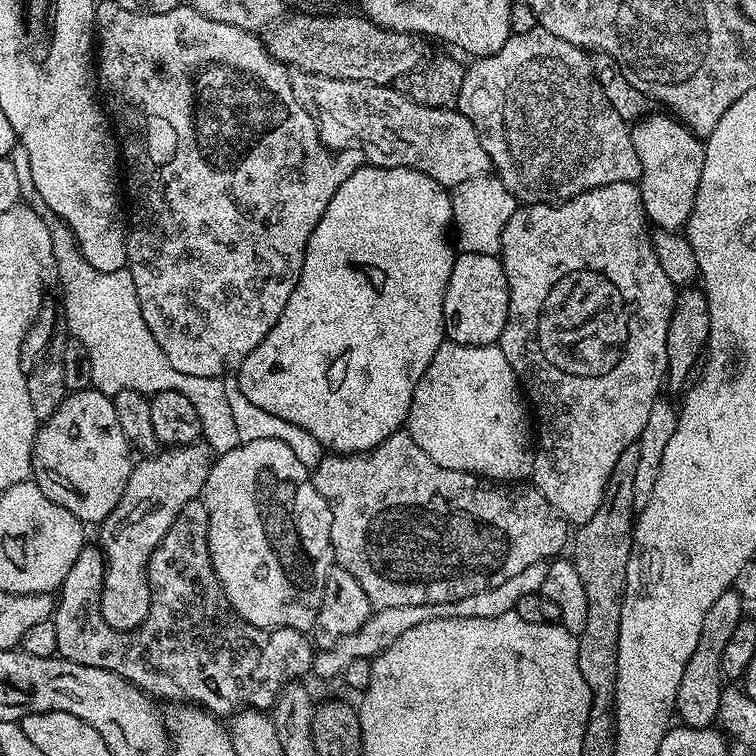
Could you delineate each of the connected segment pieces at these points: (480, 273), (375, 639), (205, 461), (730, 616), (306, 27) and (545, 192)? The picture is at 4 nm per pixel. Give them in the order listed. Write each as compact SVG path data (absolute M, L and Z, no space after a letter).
M460 252L453 259L444 299L444 335L462 346L496 344L508 317L508 283L499 256Z
M541 562L534 566L526 566L522 574L514 574L514 578L506 578L506 582L494 586L490 590L482 590L482 594L470 594L470 598L455 600L449 604L427 604L426 606L390 606L377 608L372 616L354 634L346 634L342 642L334 642L334 646L319 649L312 658L311 675L320 680L332 680L340 676L355 660L371 661L385 652L406 630L414 630L414 626L422 626L422 622L430 622L434 618L498 618L498 614L513 611L518 598L526 598L526 594L541 591L546 582L548 564Z
M204 442L195 444L177 444L165 447L155 454L148 454L144 460L133 467L130 478L126 482L126 490L122 490L122 498L118 498L118 506L110 510L105 520L98 525L100 541L98 547L104 554L103 588L100 590L100 613L107 625L116 632L130 632L145 620L150 608L150 592L148 582L148 563L162 538L166 538L166 530L178 518L182 506L186 502L197 499L203 493L204 483L214 463L214 453Z
M729 590L718 594L718 598L706 610L706 619L702 622L702 634L698 638L698 646L694 646L694 654L690 654L690 662L686 662L686 670L682 670L682 680L678 682L678 698L675 715L680 716L690 728L711 728L717 723L719 700L725 690L722 681L722 650L726 650L726 642L730 642L730 634L734 634L734 626L745 619L746 601L736 591Z
M363 14L308 15L312 16L289 15L267 29L267 50L281 64L301 72L322 74L326 78L391 85L399 76L415 72L425 59L423 58L425 41L419 35L380 28Z
M532 26L529 32L517 31L513 34L506 42L506 46L502 46L502 50L498 50L498 54L473 59L467 65L462 78L462 90L458 94L455 107L466 118L470 118L470 122L478 130L478 138L486 150L486 154L490 154L492 159L495 175L499 176L500 181L506 186L506 190L510 190L510 194L514 194L517 202L521 205L562 204L565 200L594 190L598 186L610 186L610 182L636 182L640 179L642 162L638 162L638 154L634 151L629 121L626 122L620 117L619 110L612 105L612 100L608 95L609 93L601 86L599 78L596 77L593 61L585 49L550 34L542 27Z

